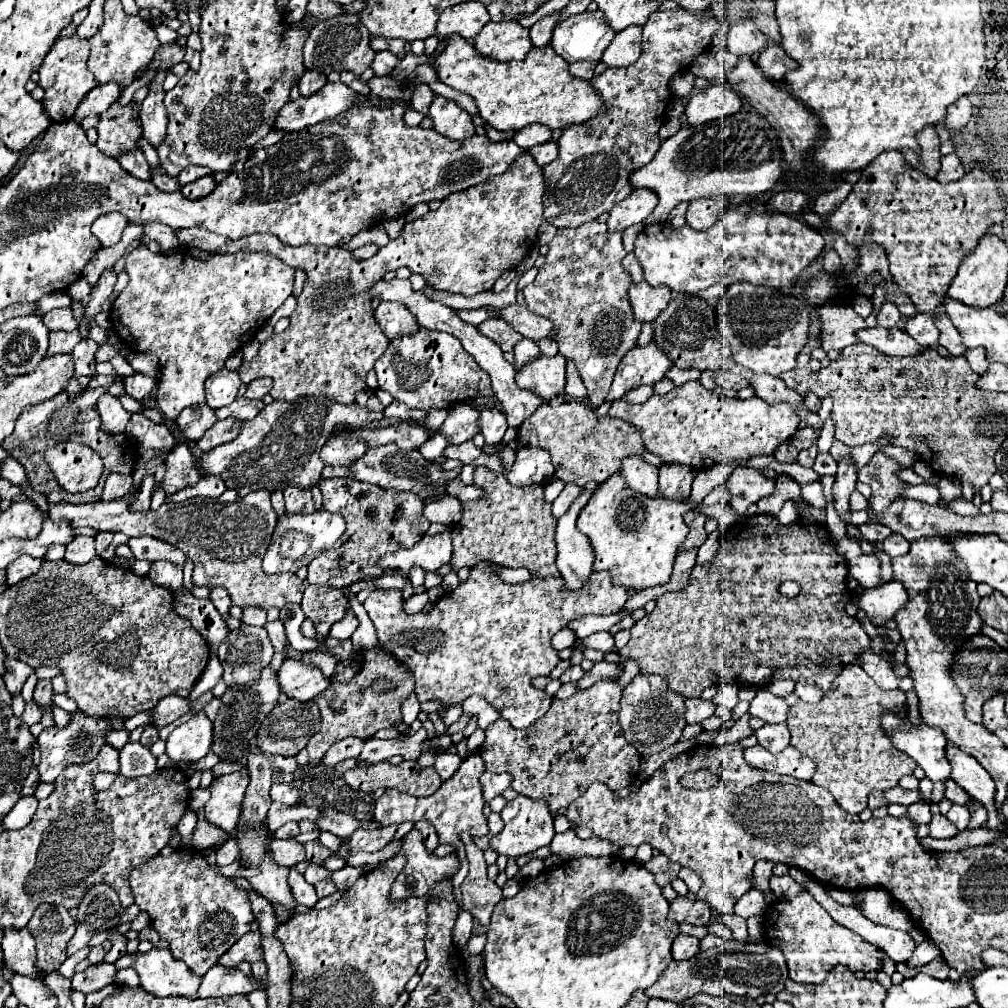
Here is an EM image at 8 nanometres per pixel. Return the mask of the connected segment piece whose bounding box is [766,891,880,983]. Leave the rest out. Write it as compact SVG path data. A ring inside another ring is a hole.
M798 893L790 901L776 901L770 905L770 923L766 927L766 939L772 947L780 949L786 957L790 979L798 983L820 983L826 973L836 965L846 965L852 971L874 971L880 969L876 945L864 941L860 935L838 925L828 911L808 895Z

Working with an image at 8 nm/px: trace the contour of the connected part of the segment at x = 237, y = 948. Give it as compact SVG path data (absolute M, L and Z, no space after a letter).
M250 931L240 941L236 941L218 961L224 967L238 967L238 963L260 961L262 959L262 945L260 945L260 931Z

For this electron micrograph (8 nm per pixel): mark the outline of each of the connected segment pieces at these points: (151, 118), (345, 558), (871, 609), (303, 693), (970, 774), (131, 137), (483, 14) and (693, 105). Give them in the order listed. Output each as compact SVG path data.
M160 71L154 77L154 81L150 83L150 93L142 101L142 111L140 111L140 123L142 123L142 129L144 129L144 139L152 147L158 147L164 141L166 125L168 125L166 109L162 105L162 99L164 99L164 89L162 89L164 77L166 77L166 71Z
M334 477L320 481L324 509L330 513L340 513L346 521L344 535L328 551L320 553L308 565L308 583L330 585L344 589L354 581L380 577L380 575L400 575L400 571L380 571L378 559L390 551L402 547L414 547L428 531L430 521L422 515L422 501L408 493L394 493L372 483L354 481L348 477Z
M888 581L874 589L864 589L858 607L864 609L864 613L874 625L884 625L886 621L894 619L896 613L902 607L906 607L906 603L908 603L908 595L902 583Z
M286 659L278 669L278 683L288 699L308 701L320 695L330 685L330 679L326 679L318 667L306 667L300 661Z
M948 743L946 757L952 765L952 781L958 783L972 799L980 801L988 811L994 807L994 781L988 771L968 753L960 751L954 743Z
M120 101L114 103L114 107L108 107L108 111L100 113L100 121L96 125L98 131L98 149L118 159L124 155L124 151L140 149L138 141L142 137L140 123L136 123L140 111L140 103L130 101L126 107L120 105Z
M466 1L454 7L448 7L440 13L436 23L438 39L446 39L448 35L456 33L464 39L472 39L480 29L490 21L486 7L480 1Z
M718 83L694 93L686 105L686 117L690 125L702 125L720 117L738 113L742 107L740 95L736 95L728 85Z

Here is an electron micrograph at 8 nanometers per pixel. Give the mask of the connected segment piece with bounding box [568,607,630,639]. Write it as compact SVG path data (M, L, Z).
M620 609L608 617L598 617L598 615L584 615L580 619L574 619L572 623L568 623L568 627L578 635L578 639L586 639L590 637L592 633L598 633L598 631L608 631L612 625L616 625L620 619L624 619L626 615L630 615L628 609Z

